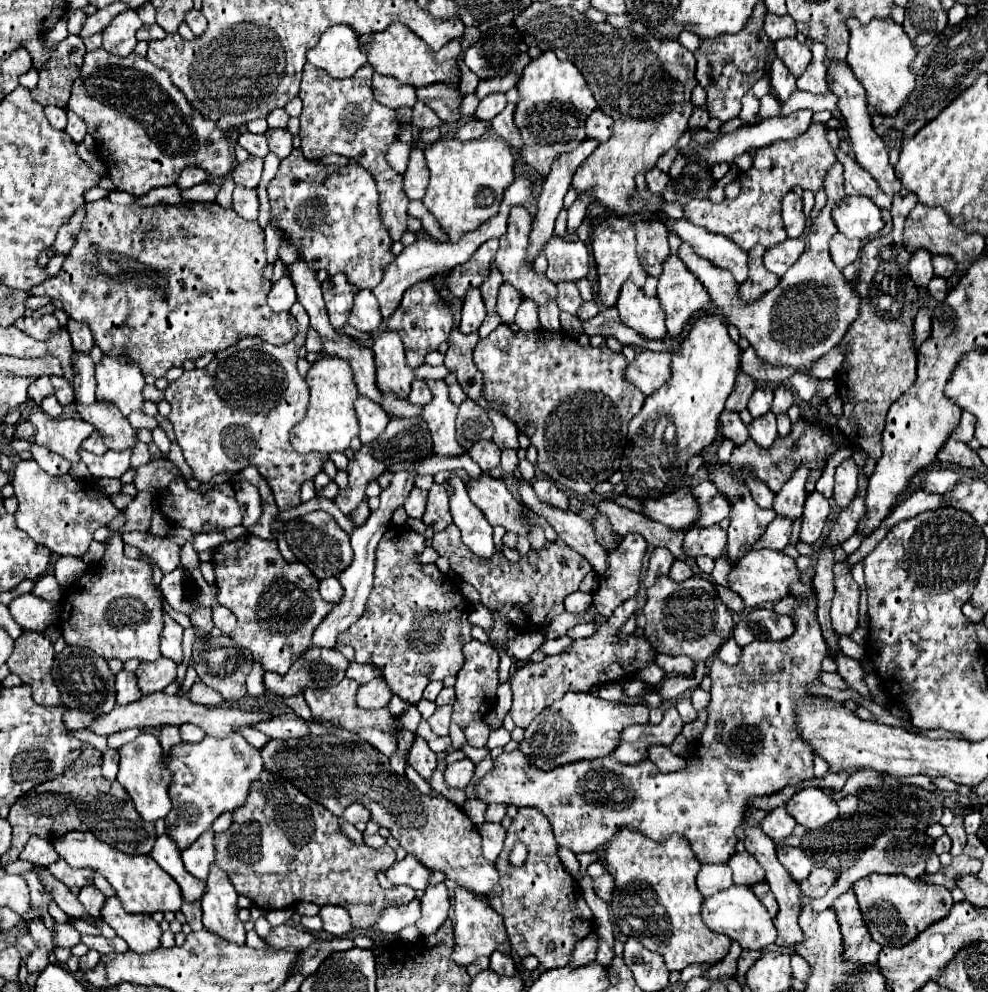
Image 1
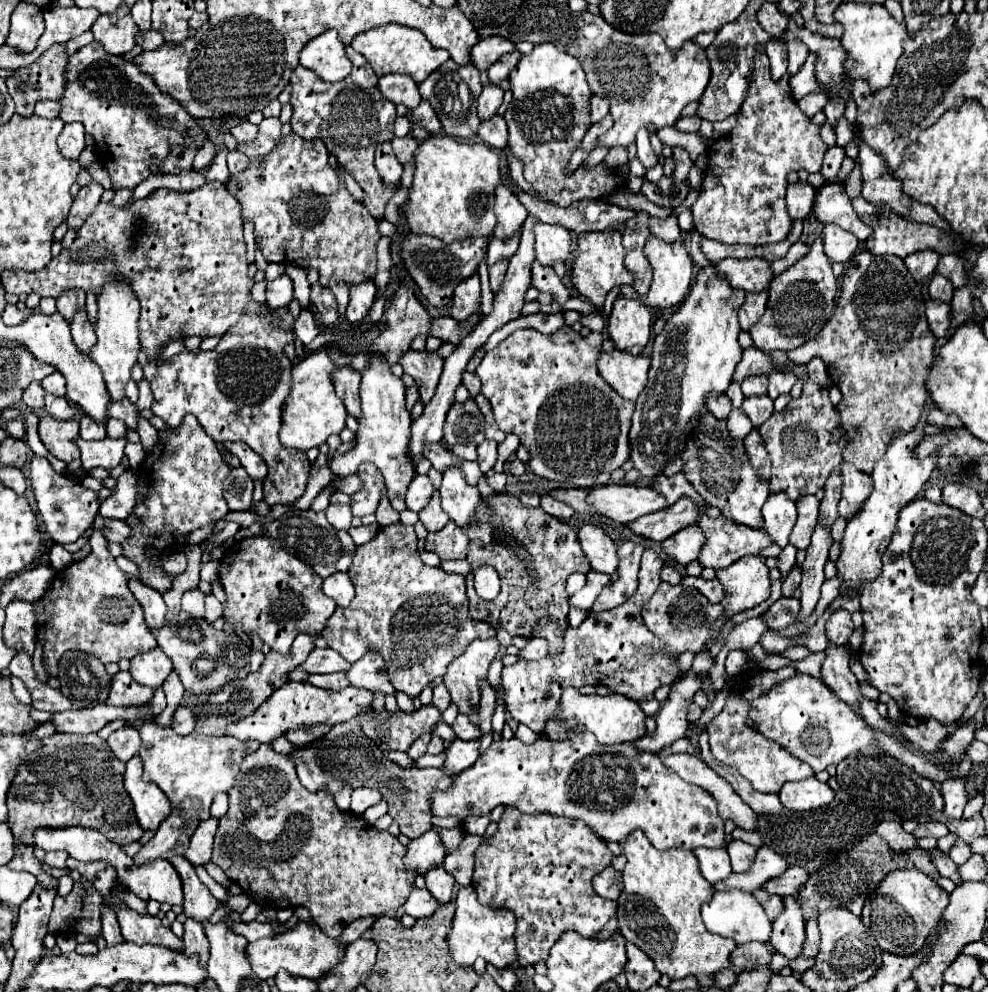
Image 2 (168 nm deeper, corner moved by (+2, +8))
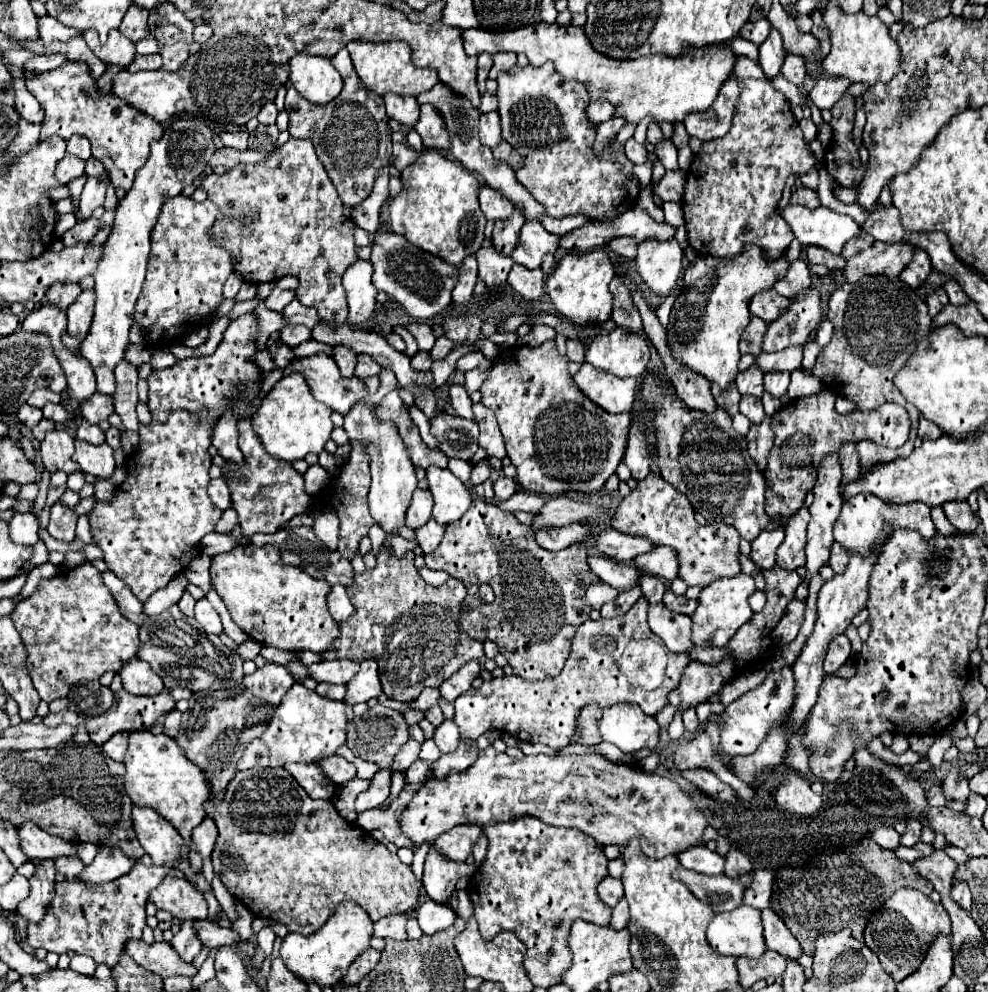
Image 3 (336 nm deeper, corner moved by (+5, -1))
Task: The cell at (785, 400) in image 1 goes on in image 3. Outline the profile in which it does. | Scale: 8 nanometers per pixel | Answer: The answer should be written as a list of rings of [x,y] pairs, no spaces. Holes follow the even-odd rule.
[[[778,371],[778,373],[766,373],[764,375],[764,389],[772,397],[782,397],[788,389],[790,383],[790,373],[788,371]]]

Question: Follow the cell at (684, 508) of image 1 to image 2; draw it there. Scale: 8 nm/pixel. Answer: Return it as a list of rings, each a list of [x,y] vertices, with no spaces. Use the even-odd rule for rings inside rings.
[[[611,482],[607,486],[595,486],[587,492],[587,504],[593,506],[597,514],[619,524],[627,524],[643,514],[661,510],[663,502],[665,500],[647,486]]]

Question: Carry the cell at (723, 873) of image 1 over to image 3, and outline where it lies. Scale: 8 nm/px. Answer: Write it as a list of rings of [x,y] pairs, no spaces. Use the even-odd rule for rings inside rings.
[[[704,845],[700,847],[692,847],[684,853],[678,855],[682,867],[696,871],[696,873],[704,873],[704,875],[720,875],[724,873],[724,857],[720,857],[716,851],[706,849]]]

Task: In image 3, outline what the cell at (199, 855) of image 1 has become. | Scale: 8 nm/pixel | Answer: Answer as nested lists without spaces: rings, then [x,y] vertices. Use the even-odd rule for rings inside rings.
[[[206,817],[194,831],[192,831],[192,841],[196,843],[196,851],[198,855],[206,861],[210,859],[210,853],[214,849],[214,843],[216,843],[216,837],[218,837],[218,829],[214,825],[214,821],[210,817]]]

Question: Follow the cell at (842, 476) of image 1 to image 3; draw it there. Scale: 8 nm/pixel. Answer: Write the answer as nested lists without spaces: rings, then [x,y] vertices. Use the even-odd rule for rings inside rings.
[[[858,493],[850,499],[844,501],[840,517],[834,523],[834,539],[838,543],[842,543],[842,547],[846,551],[860,551],[862,555],[868,555],[870,549],[874,547],[874,543],[880,539],[882,531],[888,533],[888,537],[892,535],[894,529],[916,529],[922,533],[924,539],[930,539],[936,535],[936,527],[932,523],[930,517],[930,507],[924,503],[902,503],[902,505],[886,505],[882,503],[882,499],[876,499],[876,495],[866,495],[866,493]]]

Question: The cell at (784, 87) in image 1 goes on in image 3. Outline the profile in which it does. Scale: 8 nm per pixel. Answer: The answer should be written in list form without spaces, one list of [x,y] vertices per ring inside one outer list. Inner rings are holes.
[[[772,29],[768,39],[760,45],[760,59],[758,59],[768,79],[774,79],[780,73],[784,57],[786,57],[786,51],[782,47],[782,37],[776,29]]]

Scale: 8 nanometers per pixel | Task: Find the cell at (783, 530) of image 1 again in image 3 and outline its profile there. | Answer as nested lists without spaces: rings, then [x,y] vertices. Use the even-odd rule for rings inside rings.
[[[650,473],[644,481],[638,483],[638,487],[622,499],[614,519],[612,519],[612,527],[624,533],[632,533],[632,535],[644,535],[648,539],[652,539],[656,545],[670,545],[678,551],[678,561],[680,561],[680,579],[686,581],[686,585],[700,585],[706,587],[712,581],[720,579],[720,577],[734,577],[740,573],[740,535],[738,531],[734,531],[734,527],[726,525],[726,523],[712,523],[712,525],[698,525],[694,519],[694,507],[690,505],[690,501],[686,499],[686,495],[682,495],[674,485],[666,483],[660,473]]]

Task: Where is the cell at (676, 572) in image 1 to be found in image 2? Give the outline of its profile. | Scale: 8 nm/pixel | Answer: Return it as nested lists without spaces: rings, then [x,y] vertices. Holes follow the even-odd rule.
[[[665,564],[663,570],[661,570],[661,582],[667,582],[667,584],[671,584],[671,586],[679,584],[679,582],[681,582],[679,570],[677,570],[675,566],[671,566],[671,564]]]

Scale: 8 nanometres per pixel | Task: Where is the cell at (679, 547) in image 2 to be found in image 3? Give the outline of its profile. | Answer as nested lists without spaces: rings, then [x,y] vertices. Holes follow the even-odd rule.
[[[654,547],[652,551],[638,555],[634,559],[634,565],[640,571],[656,575],[664,581],[674,581],[678,577],[678,557],[672,547]]]

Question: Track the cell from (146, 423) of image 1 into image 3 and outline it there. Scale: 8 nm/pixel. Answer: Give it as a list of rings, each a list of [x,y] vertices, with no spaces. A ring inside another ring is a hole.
[[[94,393],[90,397],[90,401],[86,401],[82,407],[82,417],[90,423],[100,423],[104,419],[108,419],[108,415],[114,413],[114,399],[110,395],[102,395],[102,393]]]

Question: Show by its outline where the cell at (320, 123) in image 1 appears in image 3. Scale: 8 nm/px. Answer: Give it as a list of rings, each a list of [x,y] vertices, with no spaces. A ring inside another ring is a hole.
[[[340,49],[332,57],[336,69],[344,79],[344,89],[338,99],[326,105],[312,105],[308,99],[298,95],[294,85],[288,85],[286,111],[290,113],[288,131],[292,137],[310,139],[314,143],[316,155],[328,171],[340,199],[348,207],[360,205],[372,191],[376,171],[384,165],[390,165],[392,157],[392,131],[388,127],[388,115],[384,111],[384,99],[374,95],[358,79],[358,73],[352,67],[350,55],[346,49]]]

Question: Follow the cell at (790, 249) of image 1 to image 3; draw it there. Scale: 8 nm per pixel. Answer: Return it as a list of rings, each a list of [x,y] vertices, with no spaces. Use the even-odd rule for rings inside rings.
[[[796,259],[790,263],[786,275],[782,279],[778,279],[774,289],[784,297],[796,297],[802,289],[810,287],[810,283],[812,283],[812,279],[810,279],[808,265],[802,259]]]

